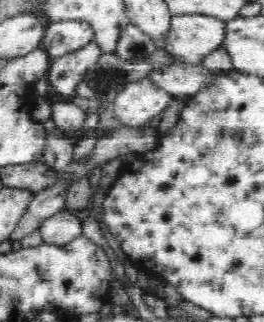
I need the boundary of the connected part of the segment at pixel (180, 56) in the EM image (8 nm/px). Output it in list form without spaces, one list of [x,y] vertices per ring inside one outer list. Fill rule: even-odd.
[[[211,16],[172,17],[169,53],[177,61],[201,64],[211,52],[224,49],[227,23]]]

